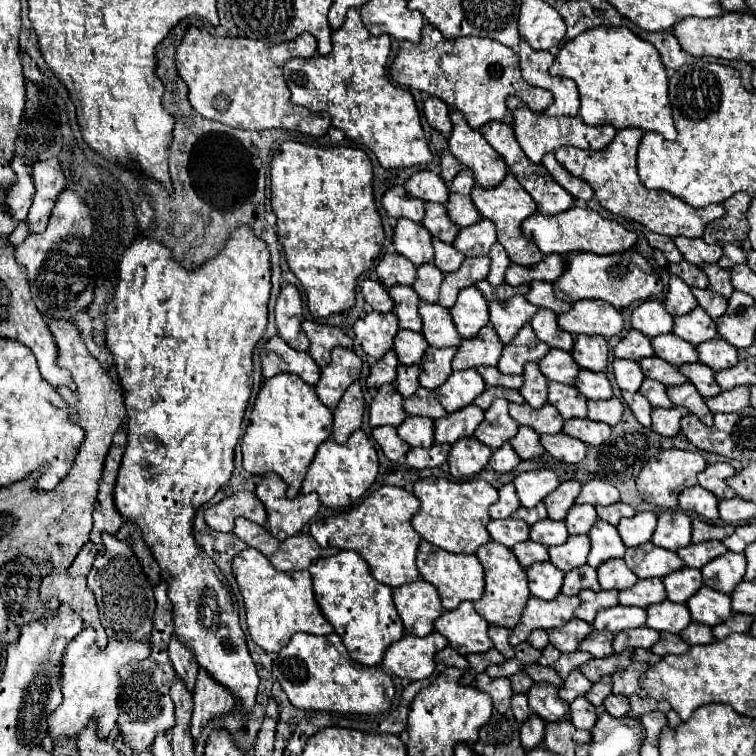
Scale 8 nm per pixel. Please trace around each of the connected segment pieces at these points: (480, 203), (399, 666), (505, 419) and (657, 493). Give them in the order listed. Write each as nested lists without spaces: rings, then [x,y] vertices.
[[[510,172],[504,178],[504,182],[500,186],[496,186],[496,188],[488,188],[488,190],[486,188],[474,188],[472,190],[472,200],[474,200],[476,208],[478,208],[478,212],[484,218],[488,218],[488,220],[492,220],[496,224],[498,242],[506,248],[506,252],[508,252],[508,256],[510,256],[510,260],[514,264],[520,264],[520,266],[536,266],[536,264],[540,264],[540,260],[544,258],[544,254],[538,252],[536,244],[532,244],[530,240],[526,240],[524,234],[522,234],[522,222],[528,216],[536,214],[538,206],[532,200],[532,196],[520,186],[520,182]]]
[[[440,632],[428,636],[404,636],[384,654],[384,668],[398,678],[422,680],[428,678],[434,668],[434,654],[448,646],[448,640]]]
[[[498,398],[484,412],[484,420],[476,428],[474,438],[480,440],[482,444],[486,444],[488,448],[496,450],[504,442],[512,440],[512,436],[516,436],[516,432],[518,432],[518,424],[516,424],[516,420],[512,420],[508,416],[508,400]]]
[[[664,450],[664,452],[658,452],[656,456],[652,456],[652,460],[648,460],[648,464],[644,464],[644,468],[638,474],[636,486],[638,486],[638,492],[644,498],[644,502],[666,508],[666,510],[676,510],[678,508],[678,494],[684,488],[698,484],[696,474],[702,472],[702,468],[706,468],[706,460],[702,458],[700,452]]]

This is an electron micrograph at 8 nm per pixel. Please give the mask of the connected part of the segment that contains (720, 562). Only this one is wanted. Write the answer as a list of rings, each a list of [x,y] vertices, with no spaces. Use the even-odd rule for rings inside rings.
[[[726,552],[724,556],[708,562],[702,568],[704,586],[708,586],[712,590],[718,590],[718,592],[732,594],[736,584],[742,582],[744,572],[746,572],[746,558],[744,558],[744,554]]]

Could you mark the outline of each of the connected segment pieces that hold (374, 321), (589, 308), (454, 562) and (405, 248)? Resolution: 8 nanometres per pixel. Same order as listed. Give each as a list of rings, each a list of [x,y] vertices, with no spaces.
[[[368,312],[364,318],[358,318],[354,324],[356,338],[360,340],[366,354],[380,360],[384,352],[392,350],[394,336],[398,332],[398,320],[396,314],[380,314],[380,312]]]
[[[580,300],[572,304],[570,312],[558,316],[558,324],[574,336],[604,336],[606,340],[624,330],[622,314],[602,300]]]
[[[422,540],[420,548],[418,548],[416,564],[418,564],[422,578],[432,582],[438,588],[444,610],[454,610],[464,600],[476,602],[484,594],[484,570],[482,570],[482,564],[478,562],[478,558],[474,554],[468,554],[468,556],[450,554],[450,552]]]
[[[400,218],[394,228],[394,248],[416,266],[434,260],[430,232],[422,224],[416,224],[408,218]]]

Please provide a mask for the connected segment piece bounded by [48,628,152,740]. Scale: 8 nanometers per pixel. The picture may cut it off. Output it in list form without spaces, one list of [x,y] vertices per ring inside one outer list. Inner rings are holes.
[[[84,628],[70,644],[68,650],[62,658],[62,694],[64,700],[62,704],[56,708],[56,712],[48,718],[48,732],[52,734],[52,738],[56,740],[58,736],[76,736],[86,724],[88,720],[92,720],[94,716],[98,718],[98,736],[106,738],[110,734],[110,730],[116,726],[118,720],[118,700],[120,700],[120,668],[128,666],[130,662],[140,662],[146,660],[150,656],[150,644],[148,638],[144,640],[110,640],[106,644],[106,648],[96,648],[96,630],[94,628]]]

